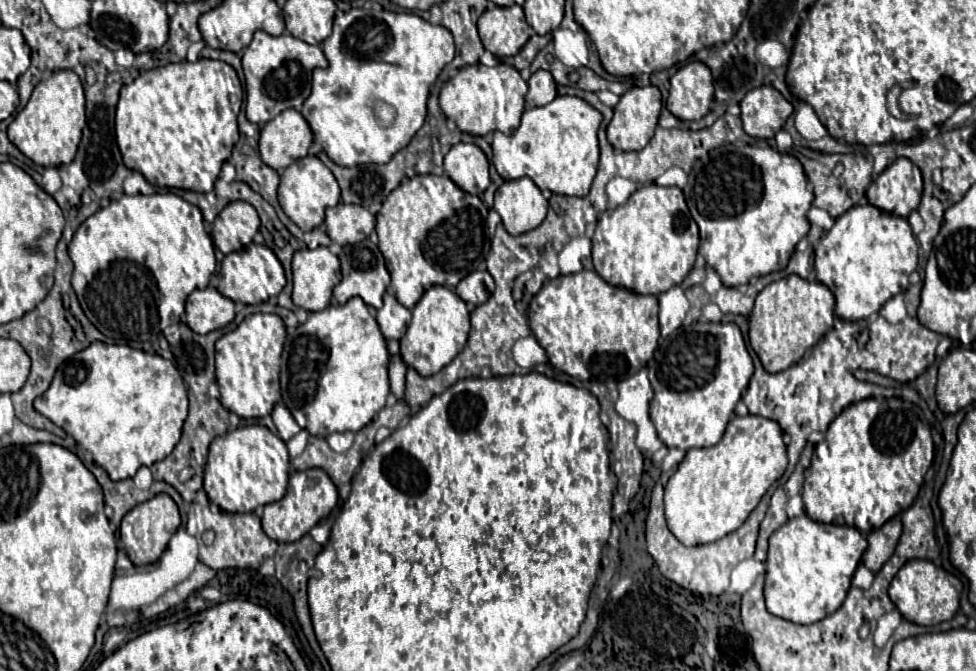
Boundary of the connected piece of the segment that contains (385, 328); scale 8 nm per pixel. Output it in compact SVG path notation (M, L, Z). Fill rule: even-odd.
M386 292L384 294L384 306L378 310L376 314L376 320L380 324L380 330L384 334L384 338L394 338L394 340L400 340L404 334L406 334L406 328L408 328L408 322L410 322L410 310L404 308L396 296L392 292Z

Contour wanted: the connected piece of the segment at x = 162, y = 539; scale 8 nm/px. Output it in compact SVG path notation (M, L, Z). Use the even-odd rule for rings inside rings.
M158 494L136 508L132 508L124 518L120 526L120 542L128 552L128 558L140 566L140 564L154 564L162 556L162 552L168 546L168 540L180 526L180 512L176 502L168 494Z

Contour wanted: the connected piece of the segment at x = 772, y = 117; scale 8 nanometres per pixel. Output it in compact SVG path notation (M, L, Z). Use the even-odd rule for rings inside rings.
M760 86L750 92L740 102L742 126L748 136L754 138L774 138L782 130L786 118L792 114L792 104L772 86Z

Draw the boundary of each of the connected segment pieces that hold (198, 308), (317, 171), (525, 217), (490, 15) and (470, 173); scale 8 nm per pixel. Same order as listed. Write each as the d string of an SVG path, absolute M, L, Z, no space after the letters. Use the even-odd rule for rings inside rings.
M216 288L194 290L186 300L186 316L196 334L208 334L234 320L234 302Z
M306 156L302 160L294 160L282 174L280 186L278 186L278 198L280 206L286 212L286 216L304 232L320 226L324 222L324 210L330 206L336 206L340 202L340 186L334 178L334 174L316 158Z
M530 178L504 182L494 196L494 210L500 214L510 234L534 230L548 212L548 200Z
M518 4L510 8L494 6L478 18L480 40L496 58L516 56L528 42L528 24Z
M476 144L452 146L444 156L444 172L468 194L482 194L490 186L488 158Z

